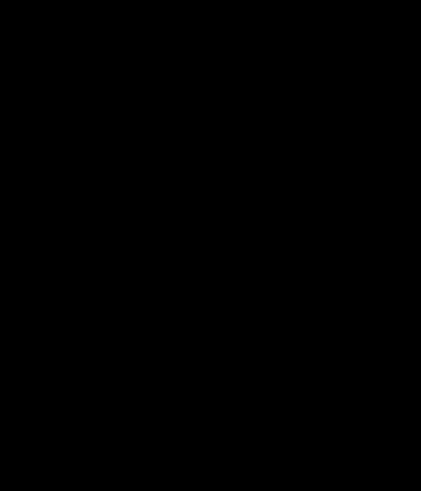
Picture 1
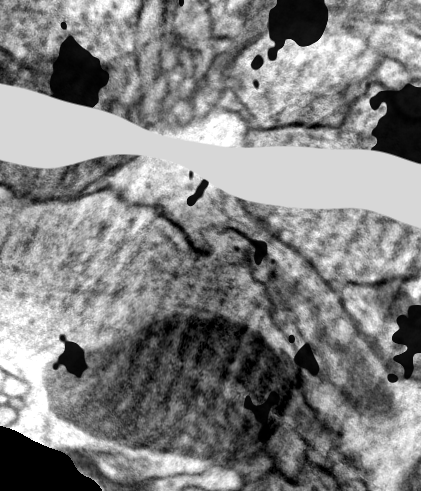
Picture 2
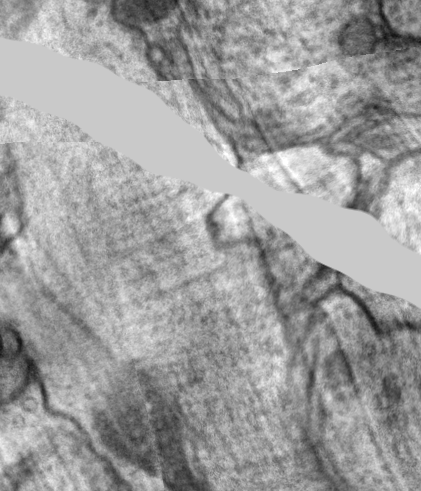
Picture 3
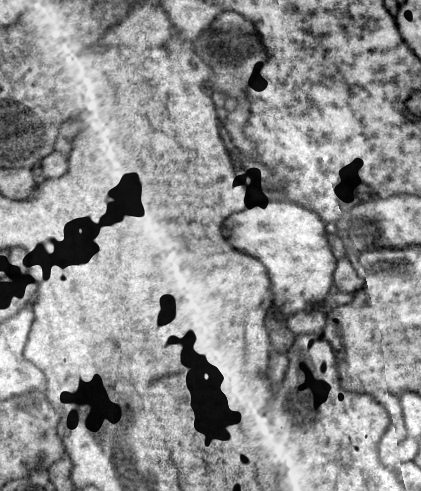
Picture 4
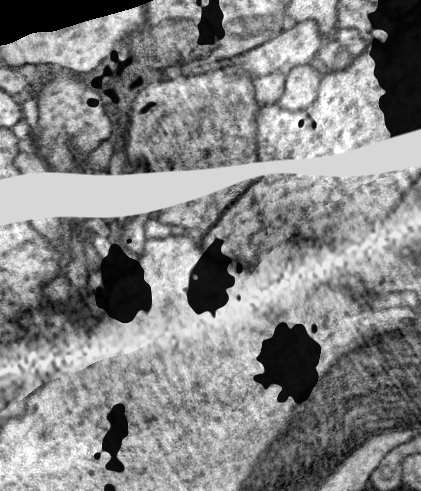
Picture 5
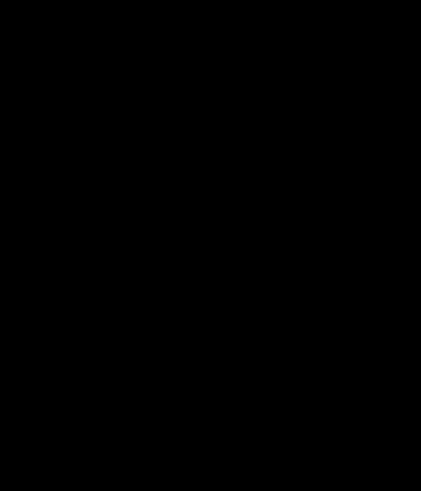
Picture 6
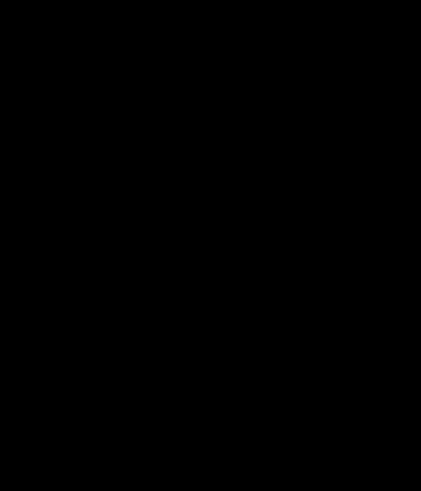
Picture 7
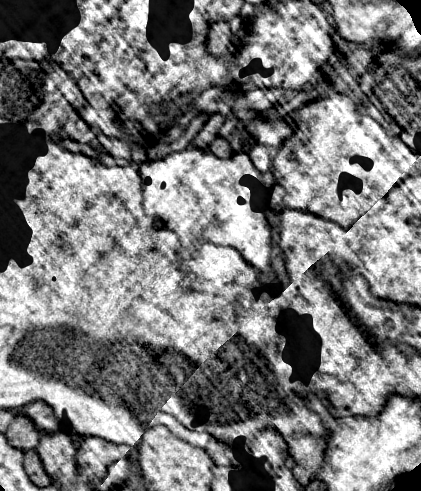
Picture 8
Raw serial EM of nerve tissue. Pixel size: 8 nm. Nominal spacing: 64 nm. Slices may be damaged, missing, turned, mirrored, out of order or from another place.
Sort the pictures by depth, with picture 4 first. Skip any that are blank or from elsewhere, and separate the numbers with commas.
4, 3, 8, 5, 2

